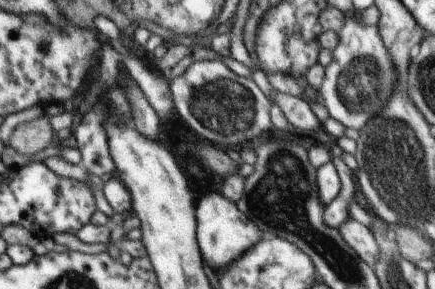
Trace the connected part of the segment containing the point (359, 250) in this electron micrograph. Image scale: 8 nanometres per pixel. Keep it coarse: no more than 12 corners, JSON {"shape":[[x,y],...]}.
{"shape":[[349,218],[337,229],[370,267],[378,262],[378,244],[370,228]]}

